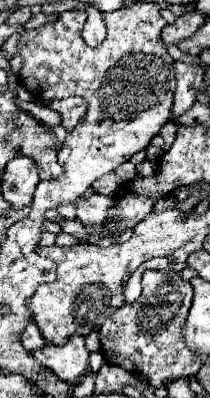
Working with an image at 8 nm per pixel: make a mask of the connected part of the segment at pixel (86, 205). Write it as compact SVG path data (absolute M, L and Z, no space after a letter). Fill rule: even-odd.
M93 193L89 197L79 197L75 201L77 205L77 219L81 219L87 225L103 225L107 217L107 209L111 207L111 197L103 197L99 193Z

